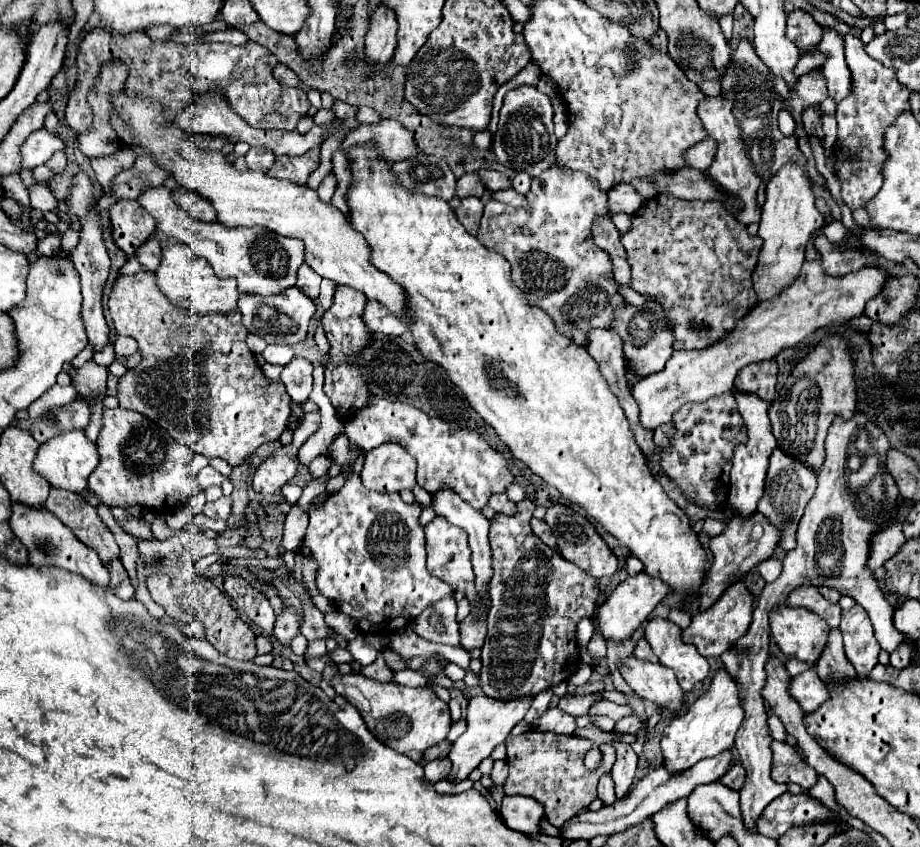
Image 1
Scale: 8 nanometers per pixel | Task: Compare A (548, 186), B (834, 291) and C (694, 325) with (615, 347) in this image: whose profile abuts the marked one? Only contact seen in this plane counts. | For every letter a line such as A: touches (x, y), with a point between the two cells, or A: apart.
A: touches (593, 329)
B: touches (638, 412)
C: apart

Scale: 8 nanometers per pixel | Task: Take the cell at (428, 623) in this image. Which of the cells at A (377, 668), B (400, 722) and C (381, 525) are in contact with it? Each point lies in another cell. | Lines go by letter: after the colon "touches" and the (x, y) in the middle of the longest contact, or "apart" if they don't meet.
A: apart
B: apart
C: touches (429, 605)

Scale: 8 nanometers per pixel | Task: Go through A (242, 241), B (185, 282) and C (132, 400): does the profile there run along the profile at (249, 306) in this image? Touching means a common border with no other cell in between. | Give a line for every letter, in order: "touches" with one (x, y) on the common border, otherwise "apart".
A: touches (267, 295)
B: touches (237, 303)
C: touches (242, 322)

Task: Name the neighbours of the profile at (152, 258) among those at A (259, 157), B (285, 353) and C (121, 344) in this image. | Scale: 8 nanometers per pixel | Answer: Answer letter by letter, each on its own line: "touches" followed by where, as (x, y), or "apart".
A: apart
B: apart
C: apart

